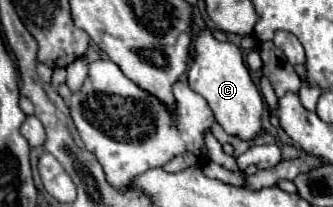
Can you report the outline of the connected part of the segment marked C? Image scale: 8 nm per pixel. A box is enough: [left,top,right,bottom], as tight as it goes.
[188,31,264,141]

